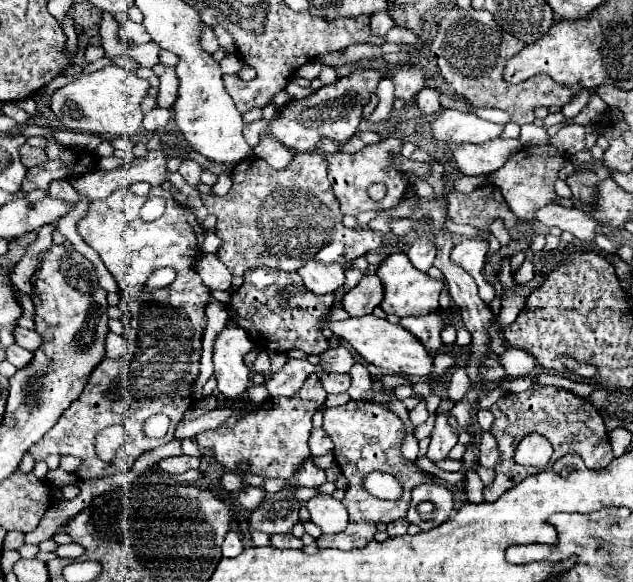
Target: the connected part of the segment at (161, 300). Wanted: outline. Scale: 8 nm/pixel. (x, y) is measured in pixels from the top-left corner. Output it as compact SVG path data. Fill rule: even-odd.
M161 185L151 187L149 195L159 195L167 201L167 209L157 221L147 223L141 219L139 209L145 203L145 197L137 197L129 193L129 189L119 189L107 199L97 201L99 205L91 203L85 217L77 223L77 233L97 251L120 289L119 309L123 311L121 321L125 325L123 337L127 341L127 355L117 359L117 363L113 359L103 359L91 373L79 399L75 399L65 411L63 421L45 433L29 453L37 461L51 453L79 457L83 461L77 469L81 479L105 477L131 469L139 455L173 439L177 423L193 405L193 383L199 375L201 337L205 331L205 303L211 297L211 291L195 273L195 261L201 255L205 231L197 225L193 211L175 203L173 195L163 191ZM161 267L173 267L177 271L175 281L167 287L145 293L143 287L149 275ZM169 389L177 389L177 399L169 397ZM127 411L133 411L133 415L127 417ZM139 411L143 411L143 417L165 413L171 419L167 435L161 439L145 437ZM127 421L131 421L131 431L127 431L125 443L113 457L111 465L103 463L95 453L95 435L105 425L125 425Z

